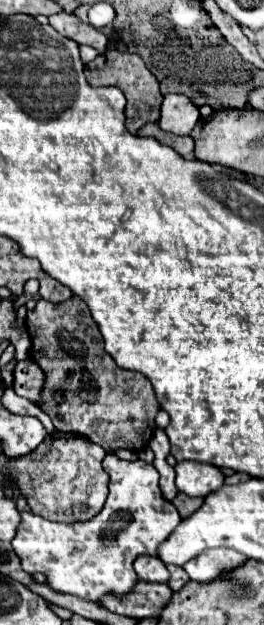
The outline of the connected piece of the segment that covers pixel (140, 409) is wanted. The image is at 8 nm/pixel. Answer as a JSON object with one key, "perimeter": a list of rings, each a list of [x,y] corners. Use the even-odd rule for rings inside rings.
{"perimeter":[[[72,296],[62,304],[54,304],[40,298],[36,308],[26,314],[26,328],[32,338],[30,358],[46,374],[42,410],[50,414],[58,432],[86,436],[108,454],[122,448],[138,450],[138,442],[150,442],[156,428],[154,418],[160,410],[152,384],[140,372],[128,372],[116,366],[104,350],[102,334],[84,300]],[[56,392],[64,394],[64,402],[54,400]]]}

